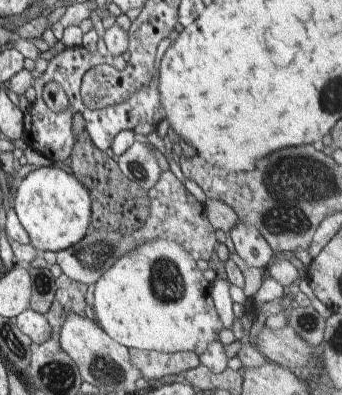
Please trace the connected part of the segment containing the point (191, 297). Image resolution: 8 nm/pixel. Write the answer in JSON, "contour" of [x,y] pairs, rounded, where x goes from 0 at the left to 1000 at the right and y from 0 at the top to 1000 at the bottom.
{"contour":[[[444,605],[365,641],[275,719],[278,810],[330,861],[374,884],[482,896],[567,891],[588,901],[614,871],[643,863],[637,843],[655,833],[614,752],[617,719],[535,620],[497,605]]]}

